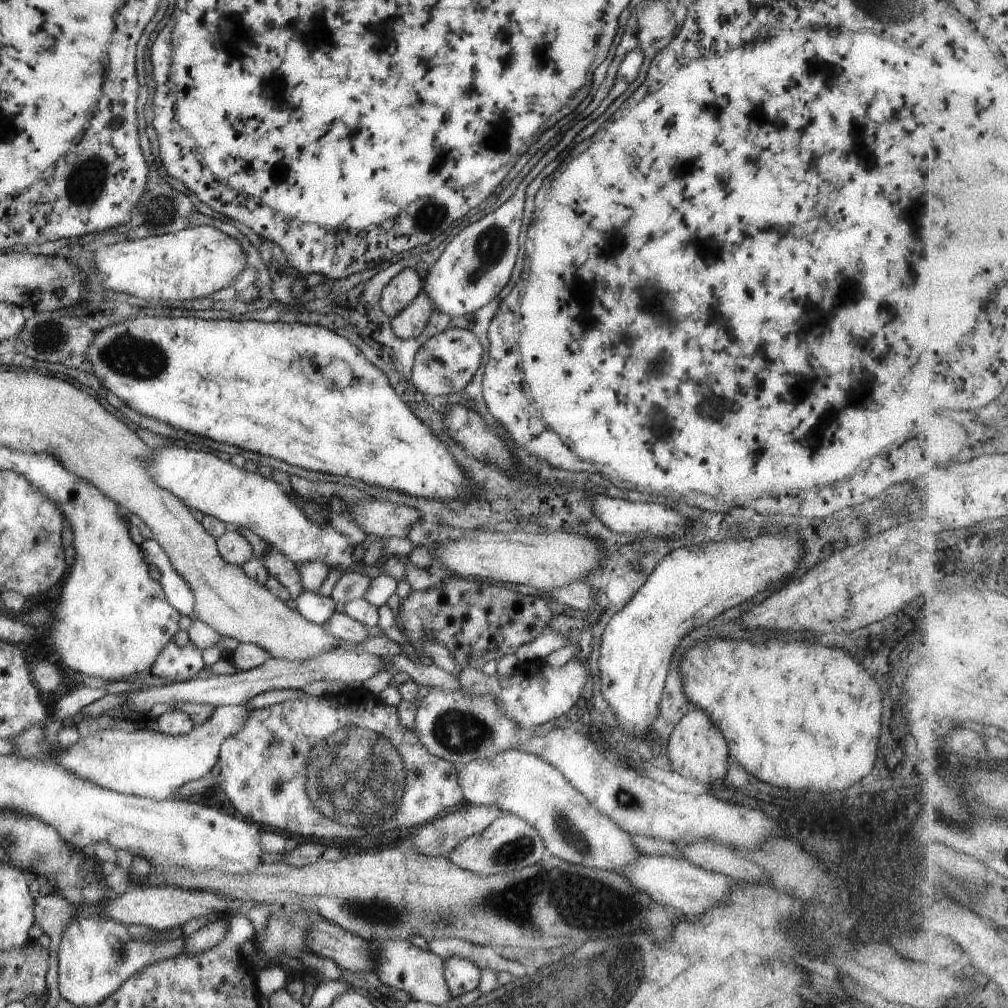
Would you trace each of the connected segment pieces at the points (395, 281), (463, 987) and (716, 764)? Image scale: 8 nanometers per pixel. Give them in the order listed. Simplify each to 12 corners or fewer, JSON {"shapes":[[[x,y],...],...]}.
{"shapes":[[[411,267],[393,275],[380,292],[389,317],[403,310],[422,288]],[[459,955],[444,960],[452,997],[478,985],[480,968]],[[704,710],[687,711],[666,746],[670,767],[707,785],[724,778],[726,740]]]}

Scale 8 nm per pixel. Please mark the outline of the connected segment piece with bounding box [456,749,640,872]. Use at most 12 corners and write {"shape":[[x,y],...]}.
{"shape":[[507,749],[457,766],[469,804],[537,830],[551,856],[618,872],[628,832],[555,767]]}

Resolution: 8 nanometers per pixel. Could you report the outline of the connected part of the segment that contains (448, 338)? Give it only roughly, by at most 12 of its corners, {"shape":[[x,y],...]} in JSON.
{"shape":[[459,327],[428,338],[410,381],[431,396],[459,392],[481,362]]}

